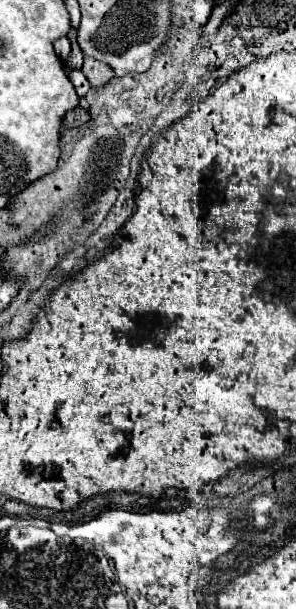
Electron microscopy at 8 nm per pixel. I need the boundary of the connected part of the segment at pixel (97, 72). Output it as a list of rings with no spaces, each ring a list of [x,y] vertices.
[[[85,56],[85,62],[83,62],[83,74],[87,76],[87,80],[91,82],[91,86],[101,86],[103,82],[107,84],[115,74],[113,74],[113,68],[109,64],[103,64],[95,58],[89,58]]]

